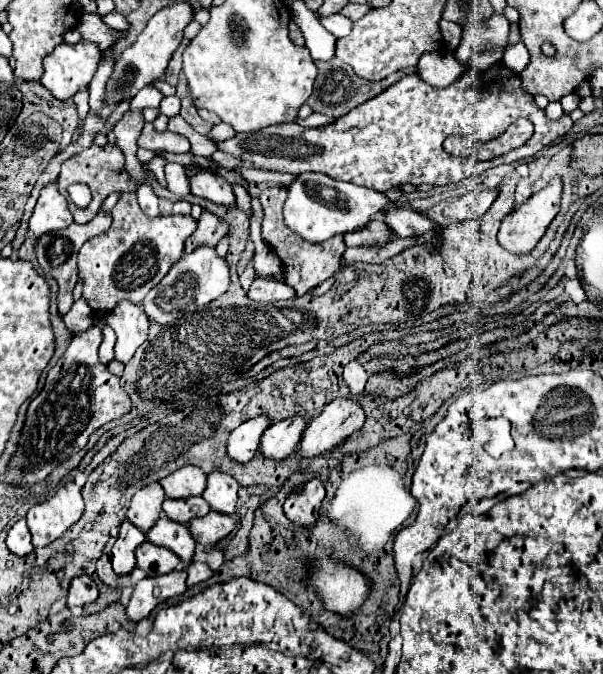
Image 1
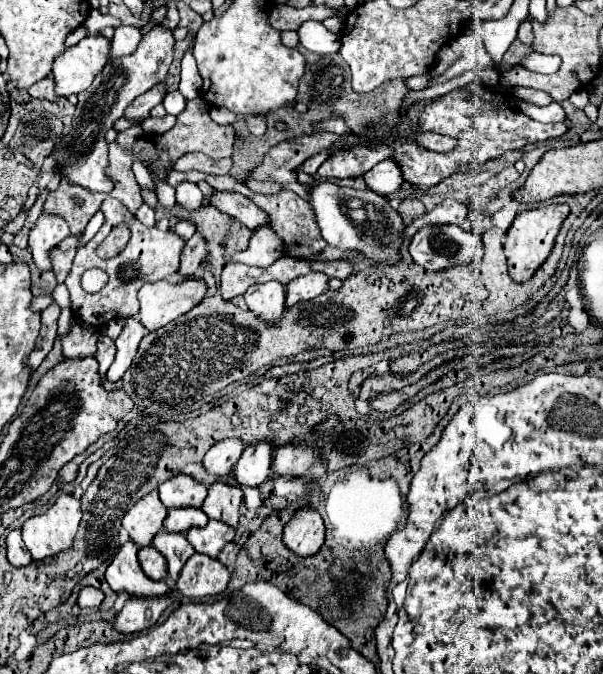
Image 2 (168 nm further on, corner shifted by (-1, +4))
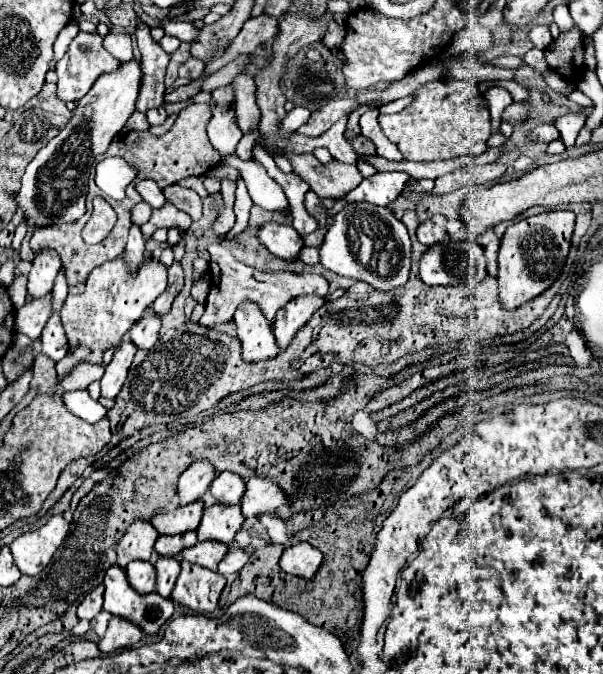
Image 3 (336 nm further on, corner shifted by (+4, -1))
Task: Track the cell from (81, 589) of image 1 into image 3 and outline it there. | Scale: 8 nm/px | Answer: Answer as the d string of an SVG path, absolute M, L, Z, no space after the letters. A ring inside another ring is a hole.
M100 584L98 588L94 588L78 606L78 618L86 618L92 620L100 610L102 610L102 594L104 594L104 586Z

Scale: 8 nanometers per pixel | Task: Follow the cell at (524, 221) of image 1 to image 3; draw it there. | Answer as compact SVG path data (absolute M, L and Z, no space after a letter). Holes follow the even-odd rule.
M554 210L508 226L498 250L498 286L504 308L518 308L520 304L544 292L544 288L548 288L558 278L568 256L574 218L574 212Z

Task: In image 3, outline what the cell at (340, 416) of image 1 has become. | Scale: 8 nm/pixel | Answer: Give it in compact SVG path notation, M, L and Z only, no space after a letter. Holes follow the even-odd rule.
M256 474L246 482L242 512L246 518L270 512L278 514L282 520L288 520L292 516L292 506L288 500L288 494L280 488L280 484L274 478Z

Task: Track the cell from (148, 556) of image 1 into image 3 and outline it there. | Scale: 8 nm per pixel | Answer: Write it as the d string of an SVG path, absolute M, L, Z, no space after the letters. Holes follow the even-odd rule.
M132 560L126 566L126 574L128 580L132 584L132 588L136 588L140 594L150 594L156 588L156 570L150 562L146 560Z

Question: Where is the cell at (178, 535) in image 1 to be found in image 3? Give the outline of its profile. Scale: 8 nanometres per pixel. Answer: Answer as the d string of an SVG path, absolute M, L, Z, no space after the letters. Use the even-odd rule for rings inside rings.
M158 556L154 564L158 578L156 578L156 592L164 598L170 598L170 592L174 588L174 582L180 574L180 560L176 556Z

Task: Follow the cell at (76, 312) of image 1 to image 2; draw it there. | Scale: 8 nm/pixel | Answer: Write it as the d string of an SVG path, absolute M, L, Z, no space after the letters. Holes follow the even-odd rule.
M75 321L71 333L67 337L61 337L63 355L69 359L93 357L97 351L97 339L99 339L99 333L93 333L91 329L87 329Z

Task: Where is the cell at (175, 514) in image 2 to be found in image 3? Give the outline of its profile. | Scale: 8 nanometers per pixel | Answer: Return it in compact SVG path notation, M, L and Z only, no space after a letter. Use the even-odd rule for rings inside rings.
M184 532L184 534L174 534L174 536L160 536L156 540L156 546L154 550L162 556L178 556L180 554L180 548L186 548L186 546L192 546L196 544L198 538L196 538L196 532Z

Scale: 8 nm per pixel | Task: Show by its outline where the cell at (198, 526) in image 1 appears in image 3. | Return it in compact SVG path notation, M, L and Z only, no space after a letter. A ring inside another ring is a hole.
M204 540L204 542L198 542L192 548L184 548L180 552L180 556L190 560L192 564L200 564L200 566L204 566L208 570L218 570L218 562L224 558L226 550L228 550L228 546L222 544L222 542Z

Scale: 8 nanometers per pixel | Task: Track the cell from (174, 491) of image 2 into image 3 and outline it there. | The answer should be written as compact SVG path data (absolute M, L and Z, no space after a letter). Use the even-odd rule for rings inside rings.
M194 500L186 506L178 506L176 510L170 512L154 512L150 522L160 534L180 534L188 530L196 530L200 524L204 502Z

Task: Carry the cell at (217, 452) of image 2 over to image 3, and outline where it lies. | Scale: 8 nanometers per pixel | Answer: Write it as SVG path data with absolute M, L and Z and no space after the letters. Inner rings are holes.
M196 460L190 464L178 480L178 496L180 504L188 504L190 500L198 500L210 488L216 476L214 466L208 460Z

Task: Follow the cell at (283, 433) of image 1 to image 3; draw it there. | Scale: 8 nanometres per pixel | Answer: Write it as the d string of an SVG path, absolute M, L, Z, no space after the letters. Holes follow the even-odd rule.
M220 472L210 488L216 502L238 504L246 492L246 480L236 472Z

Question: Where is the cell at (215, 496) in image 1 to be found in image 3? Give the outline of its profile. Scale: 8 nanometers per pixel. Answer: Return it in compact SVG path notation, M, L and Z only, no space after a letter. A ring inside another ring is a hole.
M212 504L204 508L204 516L196 534L198 540L218 540L230 544L236 532L242 528L242 522L244 522L244 514L240 504L234 506Z

